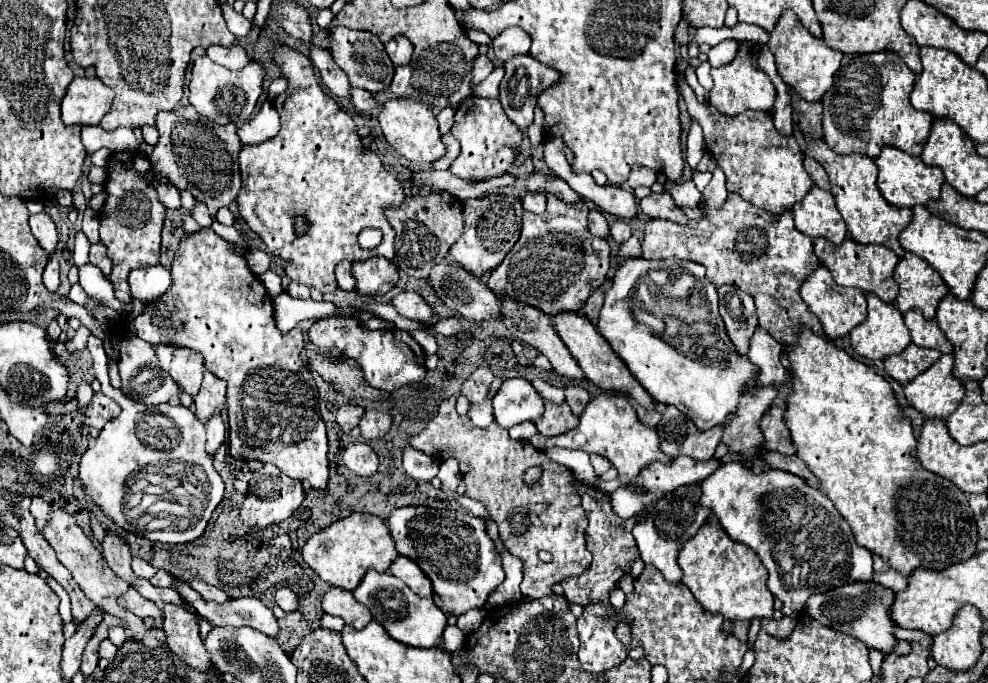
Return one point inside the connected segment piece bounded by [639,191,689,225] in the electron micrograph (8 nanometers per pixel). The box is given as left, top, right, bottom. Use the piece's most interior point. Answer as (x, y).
(663, 206)

